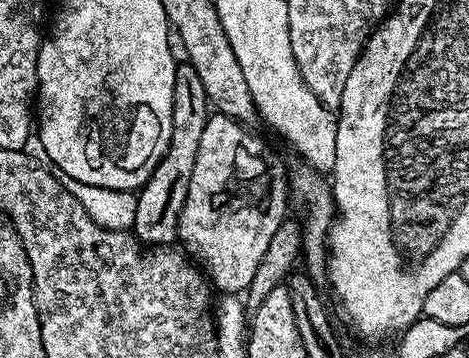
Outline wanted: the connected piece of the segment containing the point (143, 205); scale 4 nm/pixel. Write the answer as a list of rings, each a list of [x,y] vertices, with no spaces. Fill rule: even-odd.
[[[183,60],[176,65],[173,80],[173,130],[169,148],[149,176],[149,180],[137,191],[137,216],[133,233],[147,248],[167,248],[179,237],[179,217],[189,192],[189,176],[193,176],[193,164],[197,164],[197,147],[201,144],[201,132],[209,117],[209,103],[205,84],[191,63]]]

